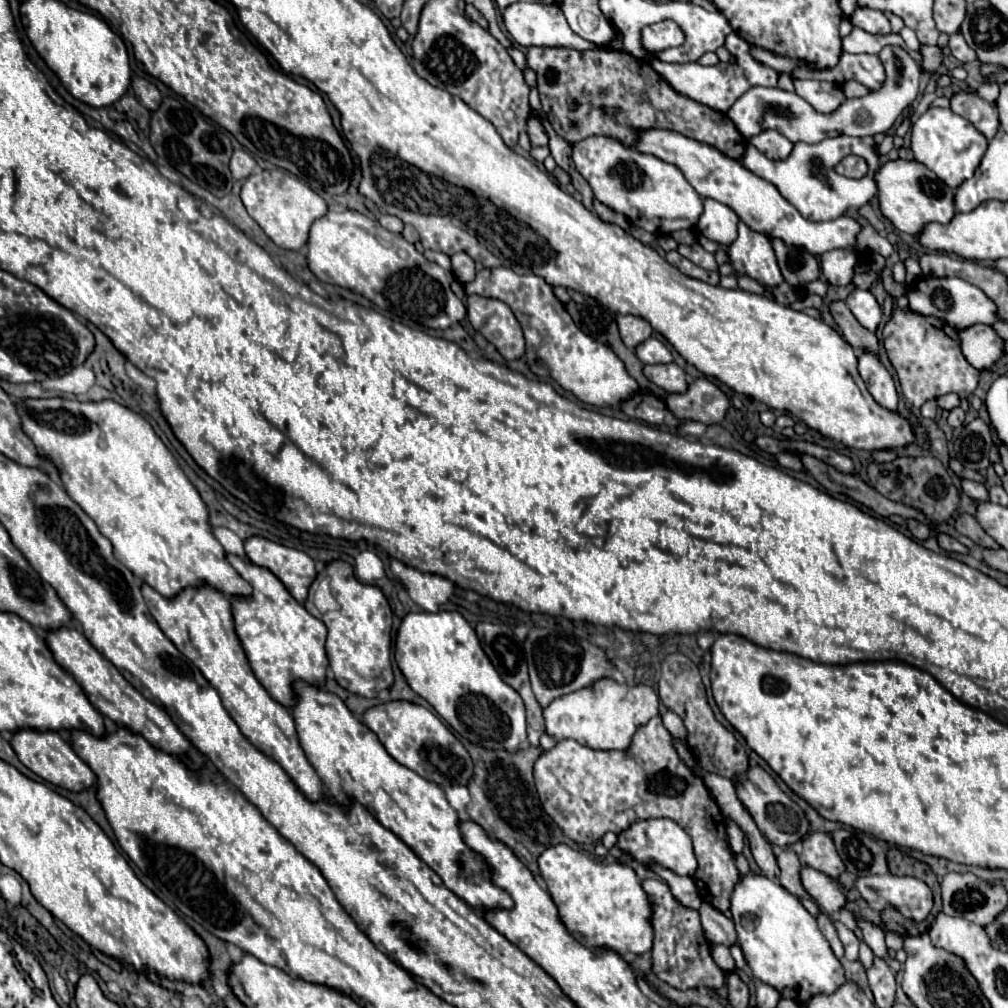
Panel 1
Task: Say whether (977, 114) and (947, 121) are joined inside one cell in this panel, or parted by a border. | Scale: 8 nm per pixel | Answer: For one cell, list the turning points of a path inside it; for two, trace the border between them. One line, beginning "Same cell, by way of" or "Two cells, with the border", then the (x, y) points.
Two cells, with the border (950, 108), (953, 113), (961, 115), (961, 117), (970, 121), (971, 125), (974, 125), (975, 129), (980, 131), (987, 138), (988, 142)

